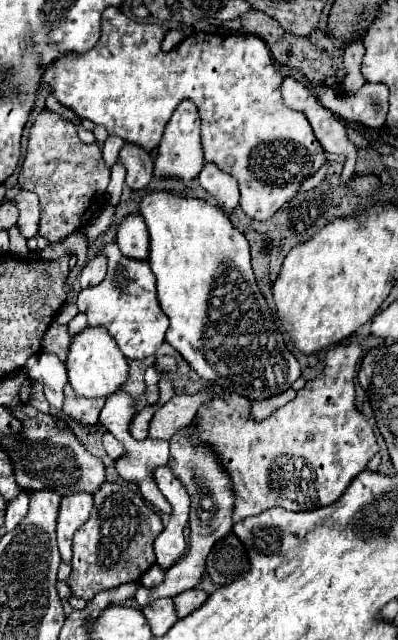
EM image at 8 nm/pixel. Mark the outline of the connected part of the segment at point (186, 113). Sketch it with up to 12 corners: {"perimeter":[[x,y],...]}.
{"perimeter":[[184,100],[166,124],[154,176],[194,180],[204,168],[200,118]]}

